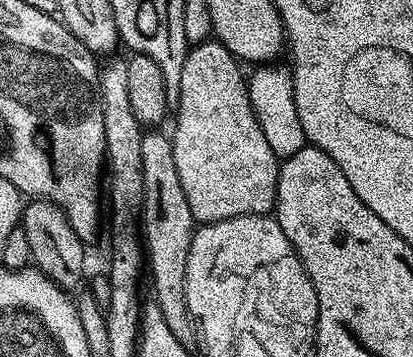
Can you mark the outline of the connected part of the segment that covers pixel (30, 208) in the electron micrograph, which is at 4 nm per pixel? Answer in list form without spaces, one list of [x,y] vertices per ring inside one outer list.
[[[33,198],[21,209],[19,226],[27,234],[30,261],[35,265],[36,271],[42,272],[48,280],[53,280],[58,288],[64,290],[76,289],[81,275],[85,272],[86,245],[71,230],[67,222],[67,214],[55,202]]]

